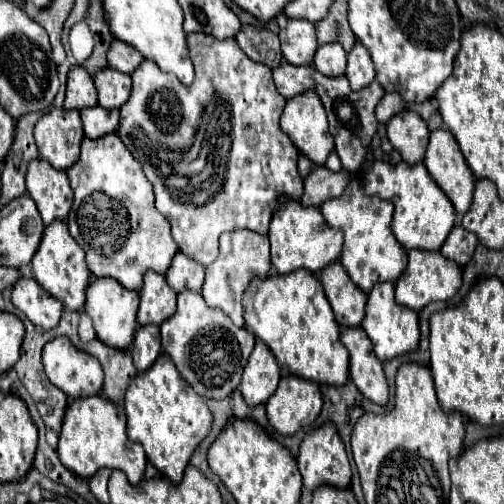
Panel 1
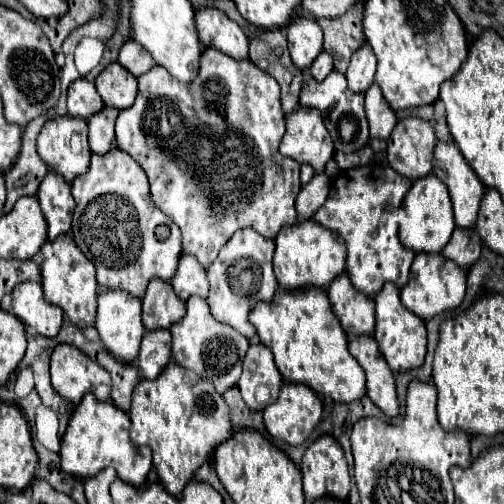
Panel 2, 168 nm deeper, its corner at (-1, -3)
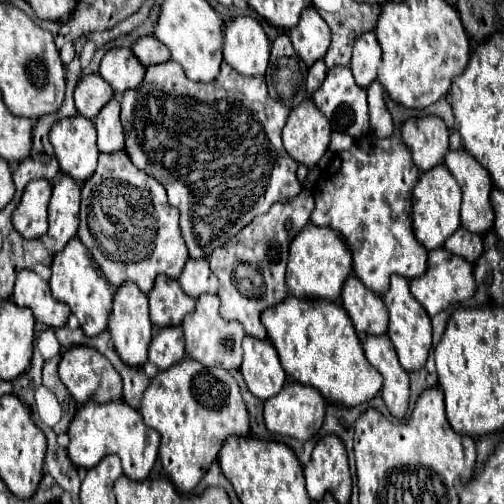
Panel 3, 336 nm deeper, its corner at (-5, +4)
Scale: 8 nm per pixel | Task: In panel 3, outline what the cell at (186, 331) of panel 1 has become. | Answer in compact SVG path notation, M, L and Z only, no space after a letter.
M204 295L196 301L196 309L184 317L182 329L186 339L186 353L204 365L216 365L222 369L238 369L242 363L242 339L244 329L236 321L224 321L218 313L220 299L216 295Z

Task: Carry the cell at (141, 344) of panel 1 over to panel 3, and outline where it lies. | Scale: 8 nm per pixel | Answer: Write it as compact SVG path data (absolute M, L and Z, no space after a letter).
M164 327L156 329L154 339L150 343L148 361L158 365L162 371L170 369L184 357L184 333L182 327Z

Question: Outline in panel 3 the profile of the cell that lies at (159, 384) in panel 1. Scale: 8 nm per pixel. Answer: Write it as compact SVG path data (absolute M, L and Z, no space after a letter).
M190 357L150 381L140 413L144 423L160 433L160 459L180 493L190 493L200 483L228 437L250 435L248 409L236 379L220 367L206 367Z

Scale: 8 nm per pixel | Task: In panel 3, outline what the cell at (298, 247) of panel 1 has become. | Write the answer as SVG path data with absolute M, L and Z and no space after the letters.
M308 223L292 241L288 269L286 269L286 285L290 295L298 299L312 301L338 301L342 293L342 285L352 273L352 253L346 241L328 227L316 227Z

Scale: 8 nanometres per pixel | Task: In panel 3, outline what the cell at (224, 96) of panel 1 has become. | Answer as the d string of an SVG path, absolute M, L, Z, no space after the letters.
M166 61L148 67L140 87L128 89L122 95L120 107L126 153L138 169L164 185L170 205L180 209L180 231L192 259L206 259L256 215L266 213L272 203L296 197L302 189L296 179L298 163L288 157L280 139L290 109L268 95L264 77L240 75L224 63L214 81L198 83L190 81L178 63Z

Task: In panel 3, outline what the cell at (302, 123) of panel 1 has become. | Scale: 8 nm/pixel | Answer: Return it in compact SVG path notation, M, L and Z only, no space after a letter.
M304 99L296 109L292 109L284 125L284 149L300 165L314 167L328 149L330 133L328 119L310 99Z

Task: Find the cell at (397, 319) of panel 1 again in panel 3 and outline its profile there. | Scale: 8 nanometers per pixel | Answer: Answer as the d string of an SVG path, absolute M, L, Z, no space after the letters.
M392 275L390 281L390 289L384 295L384 303L388 307L390 313L390 327L388 327L388 337L392 339L400 365L406 371L418 371L426 365L428 359L428 351L432 347L432 325L430 325L430 317L426 313L426 309L412 297L410 293L410 283L406 277L402 275Z

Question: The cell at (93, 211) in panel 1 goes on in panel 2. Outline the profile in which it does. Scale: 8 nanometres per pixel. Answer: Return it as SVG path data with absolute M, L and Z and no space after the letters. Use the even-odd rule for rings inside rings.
M112 146L110 152L104 156L92 152L88 172L76 176L70 186L72 186L72 196L76 200L76 210L72 218L72 236L78 248L84 252L84 256L94 262L96 278L100 286L122 288L132 296L142 298L150 278L160 278L168 282L174 276L178 258L182 256L180 228L176 228L176 224L172 224L172 220L168 220L156 208L156 204L152 204L148 176L140 168L140 164L136 164L126 152L122 152L116 146ZM158 228L162 228L162 238L158 238L156 234Z

